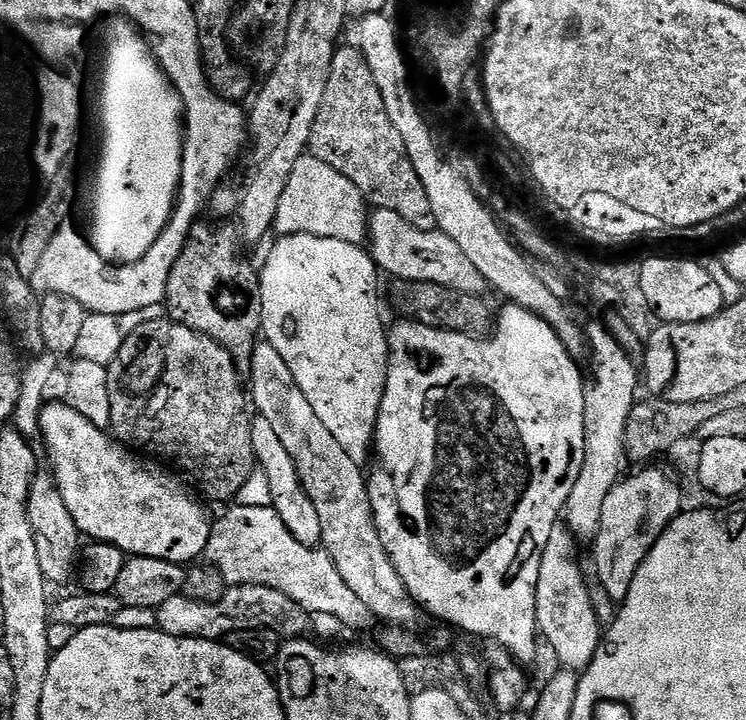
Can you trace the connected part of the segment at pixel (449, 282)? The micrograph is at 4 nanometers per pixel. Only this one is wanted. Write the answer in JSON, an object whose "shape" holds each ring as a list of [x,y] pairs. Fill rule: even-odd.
{"shape":[[[377,208],[368,221],[367,243],[372,244],[370,255],[381,273],[389,272],[396,280],[434,282],[438,286],[450,286],[450,290],[462,290],[466,294],[481,295],[486,285],[482,274],[470,263],[470,258],[454,243],[432,228],[416,228],[410,222],[398,218],[394,210]]]}

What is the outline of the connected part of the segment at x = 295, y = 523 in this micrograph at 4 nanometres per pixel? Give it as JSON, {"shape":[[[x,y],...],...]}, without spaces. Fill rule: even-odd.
{"shape":[[[257,415],[252,422],[250,442],[254,442],[254,454],[259,471],[264,472],[267,480],[270,481],[270,490],[274,493],[272,507],[280,515],[282,522],[286,522],[286,528],[294,534],[294,538],[298,538],[298,542],[311,548],[317,547],[322,538],[322,522],[318,519],[318,510],[314,508],[310,494],[306,494],[300,481],[298,466],[294,458],[290,458],[286,446],[282,446],[282,441],[274,431],[272,423],[266,422],[266,418]]]}

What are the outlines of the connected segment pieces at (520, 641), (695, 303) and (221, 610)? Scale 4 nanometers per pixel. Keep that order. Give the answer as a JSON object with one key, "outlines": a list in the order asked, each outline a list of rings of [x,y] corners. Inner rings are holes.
{"outlines":[[[[508,302],[503,305],[505,308],[498,312],[494,320],[494,327],[491,333],[483,338],[478,336],[467,336],[457,332],[447,332],[441,328],[426,328],[414,326],[413,321],[408,318],[401,319],[401,324],[391,325],[388,332],[388,373],[386,374],[386,386],[384,387],[384,397],[382,406],[378,410],[378,422],[376,423],[376,439],[374,441],[375,459],[380,459],[380,468],[370,472],[368,476],[368,493],[370,494],[370,506],[374,510],[374,522],[378,526],[378,534],[382,538],[382,546],[386,554],[390,554],[390,562],[394,562],[394,570],[398,570],[398,578],[410,590],[410,594],[416,600],[417,605],[425,613],[437,616],[440,622],[451,626],[453,629],[461,628],[464,632],[469,632],[472,636],[481,636],[484,640],[493,640],[496,644],[501,644],[510,655],[513,661],[521,665],[528,666],[528,663],[536,656],[536,640],[538,641],[538,629],[536,626],[536,587],[538,586],[538,570],[542,566],[542,550],[546,550],[546,542],[550,538],[550,530],[561,519],[564,504],[570,498],[570,490],[574,490],[574,482],[578,482],[578,474],[582,474],[584,469],[584,394],[586,383],[580,377],[580,368],[577,361],[562,346],[558,334],[547,324],[538,314],[526,310],[522,306]]],[[[652,256],[641,266],[642,289],[653,310],[665,324],[702,322],[714,318],[723,310],[722,293],[703,263],[692,260],[671,260],[668,256]]],[[[237,584],[223,593],[221,600],[191,600],[188,594],[166,598],[160,608],[155,609],[156,628],[178,638],[198,638],[199,640],[223,641],[234,630],[247,628],[269,628],[281,638],[300,638],[308,628],[310,614],[286,598],[282,590],[270,590],[270,586],[250,586]]]]}

